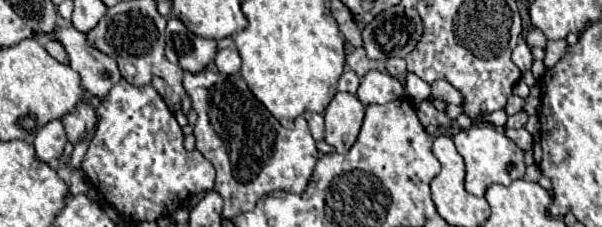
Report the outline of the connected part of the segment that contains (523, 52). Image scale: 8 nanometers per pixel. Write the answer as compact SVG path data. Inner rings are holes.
M520 38L520 42L518 42L518 46L512 50L512 60L514 60L514 64L522 70L522 72L526 72L526 70L530 70L530 66L532 66L532 52L530 52L530 48L528 48L528 44Z

